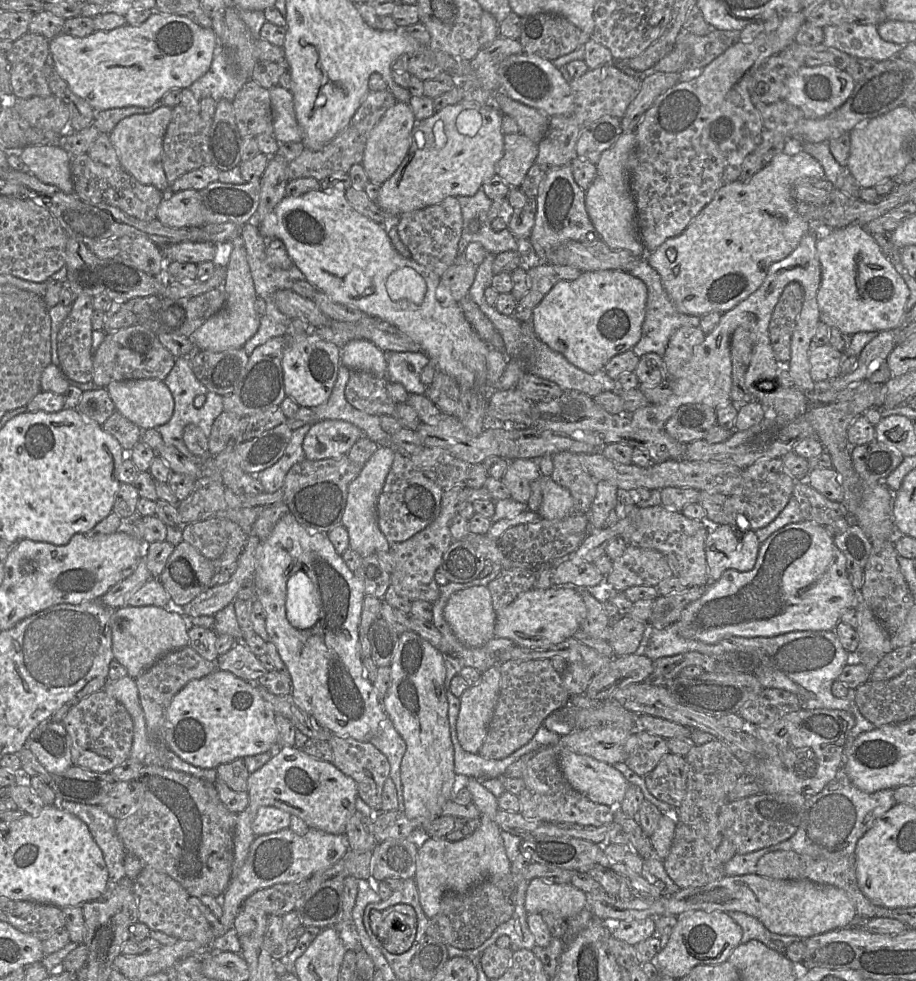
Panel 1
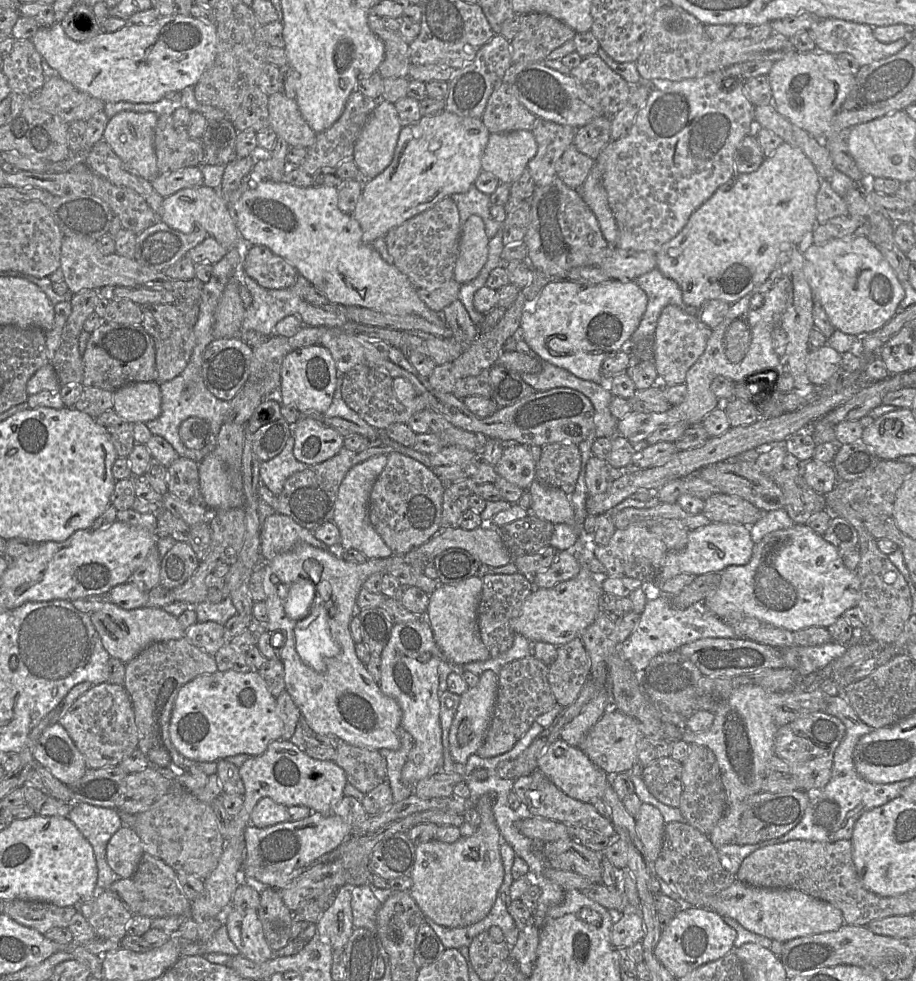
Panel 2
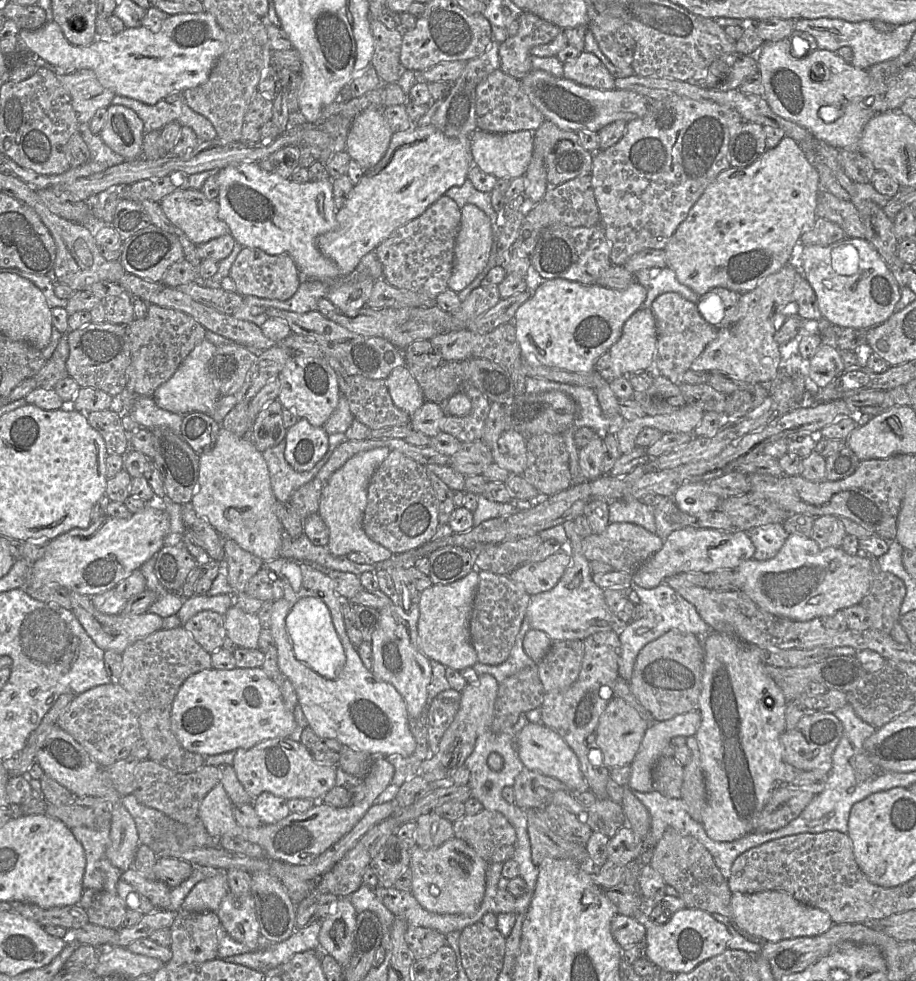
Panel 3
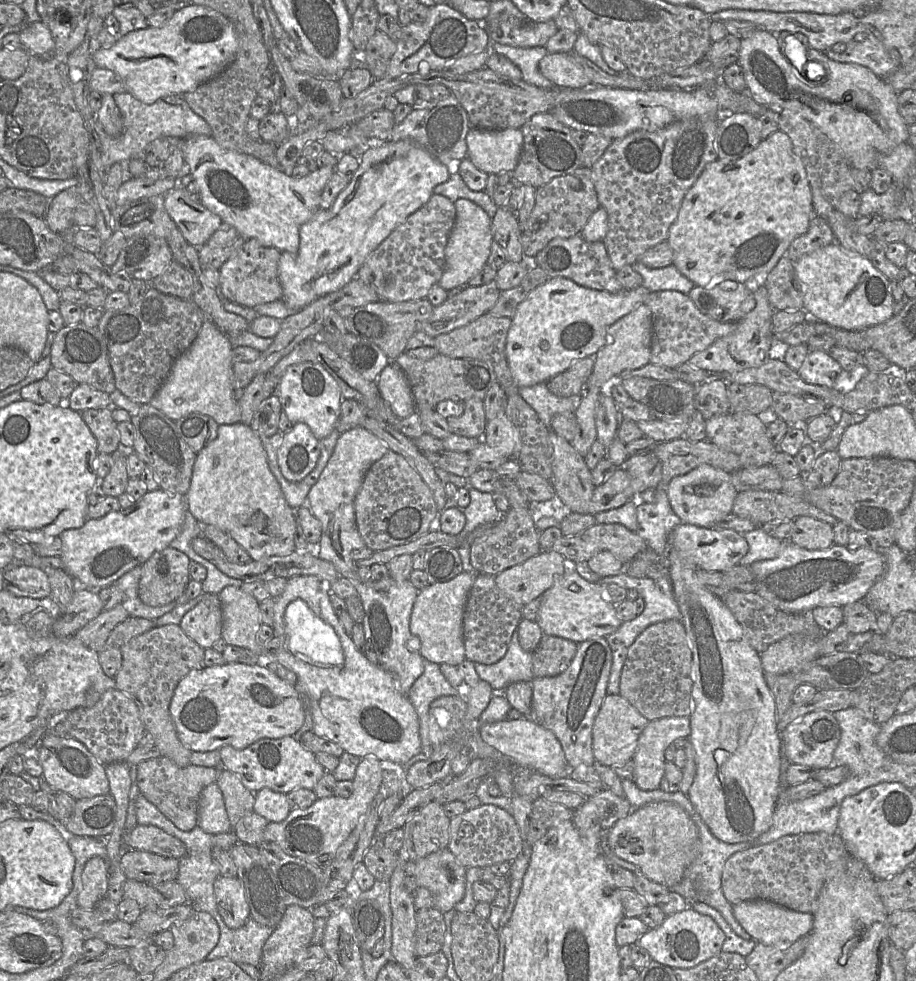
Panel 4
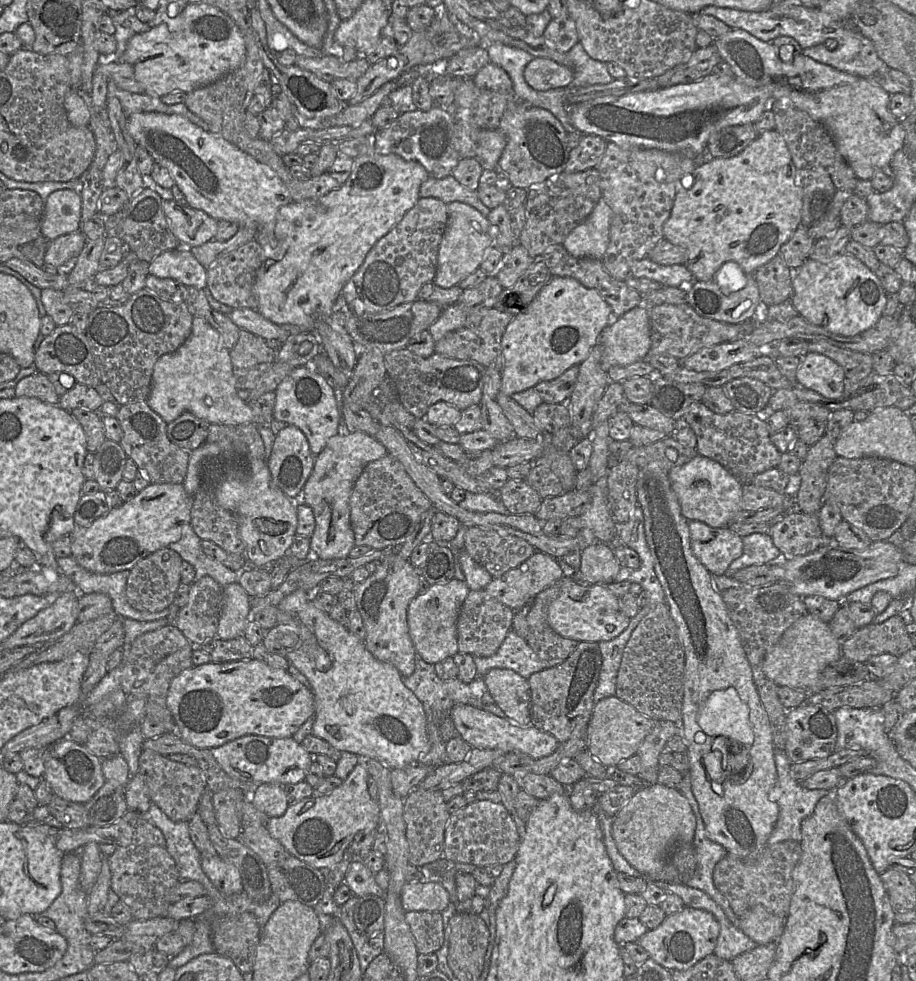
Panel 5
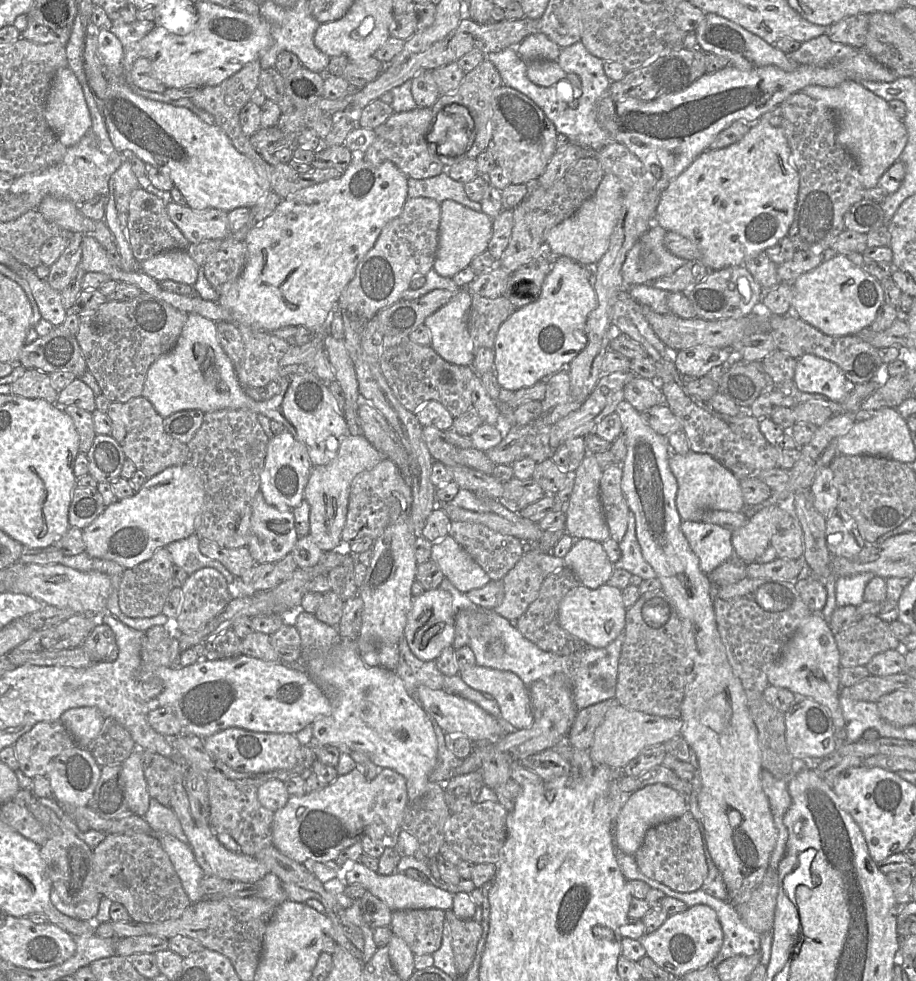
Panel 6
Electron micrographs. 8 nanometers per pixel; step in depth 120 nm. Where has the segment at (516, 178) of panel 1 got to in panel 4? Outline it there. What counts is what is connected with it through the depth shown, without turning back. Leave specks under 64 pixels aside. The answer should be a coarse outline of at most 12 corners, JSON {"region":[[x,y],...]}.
{"region":[[470,128],[467,157],[498,175],[517,166],[520,129]]}

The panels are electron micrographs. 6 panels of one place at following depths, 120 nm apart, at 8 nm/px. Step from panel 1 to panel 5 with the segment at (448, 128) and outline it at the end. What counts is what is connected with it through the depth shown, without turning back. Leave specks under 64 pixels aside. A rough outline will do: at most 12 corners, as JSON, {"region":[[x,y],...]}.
{"region":[[354,159],[256,236],[257,311],[316,332],[429,178]]}

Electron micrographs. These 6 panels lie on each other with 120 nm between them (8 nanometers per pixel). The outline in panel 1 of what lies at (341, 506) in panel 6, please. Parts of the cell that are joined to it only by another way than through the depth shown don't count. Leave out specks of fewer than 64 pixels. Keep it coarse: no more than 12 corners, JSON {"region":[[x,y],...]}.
{"region":[[379,446],[348,488],[341,525],[363,558],[391,551],[377,504],[394,457]]}

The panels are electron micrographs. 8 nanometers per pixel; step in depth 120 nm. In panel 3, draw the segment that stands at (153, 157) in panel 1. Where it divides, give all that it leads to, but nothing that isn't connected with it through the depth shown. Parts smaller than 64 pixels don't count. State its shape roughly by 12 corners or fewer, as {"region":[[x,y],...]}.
{"region":[[111,104],[100,132],[125,160],[142,157],[143,121]]}

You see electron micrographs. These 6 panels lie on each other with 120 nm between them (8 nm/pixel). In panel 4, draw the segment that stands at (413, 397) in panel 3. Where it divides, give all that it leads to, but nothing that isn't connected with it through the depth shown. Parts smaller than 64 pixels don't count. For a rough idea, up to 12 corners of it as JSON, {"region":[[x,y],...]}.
{"region":[[388,364],[376,384],[399,419],[416,411],[408,379]]}

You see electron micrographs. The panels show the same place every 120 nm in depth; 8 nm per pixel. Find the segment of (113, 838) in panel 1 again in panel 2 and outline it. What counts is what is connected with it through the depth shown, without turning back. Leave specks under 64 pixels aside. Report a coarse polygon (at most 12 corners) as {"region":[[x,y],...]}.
{"region":[[75,805],[68,818],[93,847],[95,898],[122,879],[108,864],[109,840],[122,827],[116,808]]}

